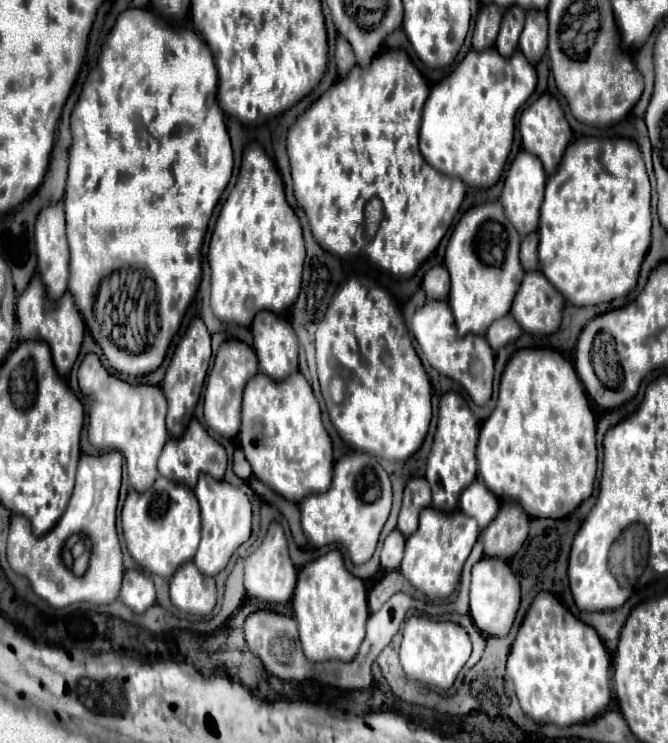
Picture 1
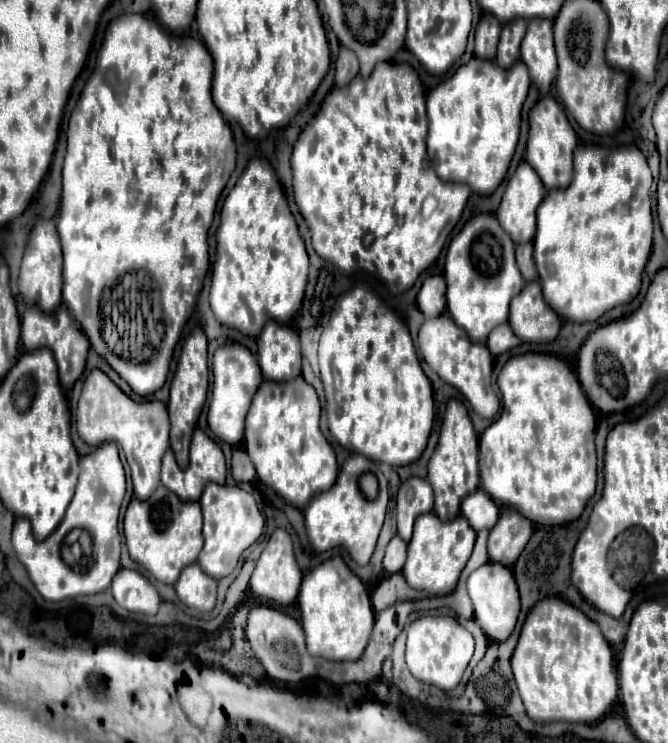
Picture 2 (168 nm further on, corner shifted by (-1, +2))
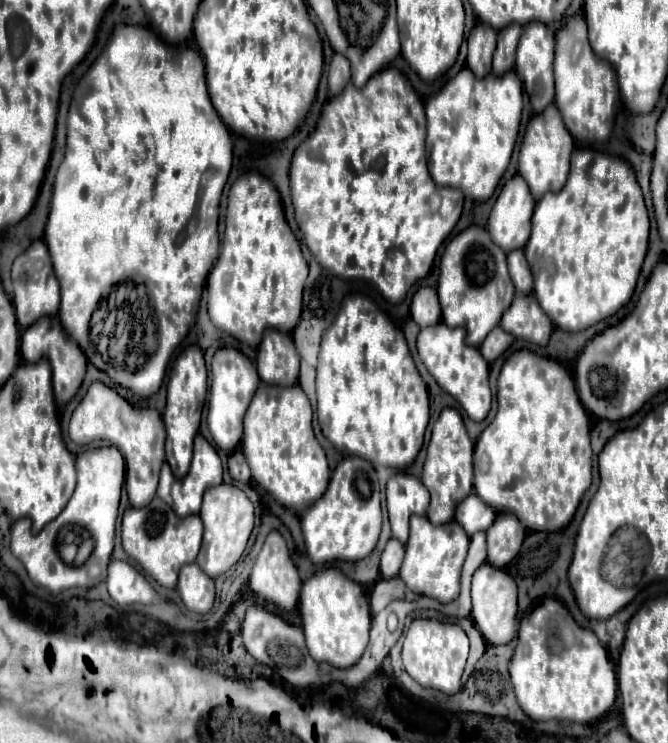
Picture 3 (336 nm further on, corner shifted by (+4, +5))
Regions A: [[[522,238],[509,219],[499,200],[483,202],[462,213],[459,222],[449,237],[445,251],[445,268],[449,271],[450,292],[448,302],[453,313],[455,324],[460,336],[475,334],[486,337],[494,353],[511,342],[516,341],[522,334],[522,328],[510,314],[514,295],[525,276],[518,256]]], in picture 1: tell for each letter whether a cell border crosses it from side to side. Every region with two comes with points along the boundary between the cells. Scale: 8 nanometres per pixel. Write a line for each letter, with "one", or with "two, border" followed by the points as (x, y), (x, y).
A: two, border (509, 314), (505, 314), (494, 321), (485, 331), (484, 336)

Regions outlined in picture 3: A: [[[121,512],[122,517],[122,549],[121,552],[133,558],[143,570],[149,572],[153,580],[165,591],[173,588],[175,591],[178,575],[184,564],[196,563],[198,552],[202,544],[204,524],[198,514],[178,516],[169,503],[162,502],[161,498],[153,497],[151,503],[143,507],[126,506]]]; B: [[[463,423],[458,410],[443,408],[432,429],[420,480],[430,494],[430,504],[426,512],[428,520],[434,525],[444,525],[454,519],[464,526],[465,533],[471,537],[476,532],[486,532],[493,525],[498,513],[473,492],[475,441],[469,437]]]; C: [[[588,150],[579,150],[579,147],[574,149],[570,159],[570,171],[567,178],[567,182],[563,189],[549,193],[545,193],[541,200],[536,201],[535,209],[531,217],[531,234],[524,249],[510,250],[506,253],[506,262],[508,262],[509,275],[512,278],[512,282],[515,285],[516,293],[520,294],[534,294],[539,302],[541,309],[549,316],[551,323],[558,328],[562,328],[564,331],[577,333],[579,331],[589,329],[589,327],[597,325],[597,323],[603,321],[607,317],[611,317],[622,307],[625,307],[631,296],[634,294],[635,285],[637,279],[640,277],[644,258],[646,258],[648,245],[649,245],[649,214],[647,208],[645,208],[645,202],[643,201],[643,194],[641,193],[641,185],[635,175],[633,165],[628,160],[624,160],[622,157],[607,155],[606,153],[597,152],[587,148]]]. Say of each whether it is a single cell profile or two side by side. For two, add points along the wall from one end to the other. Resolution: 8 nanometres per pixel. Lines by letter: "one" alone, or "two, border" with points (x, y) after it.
A: one
B: two, border (473, 492), (469, 493), (453, 510), (454, 518)
C: two, border (524, 249), (523, 253), (533, 278), (532, 293)

